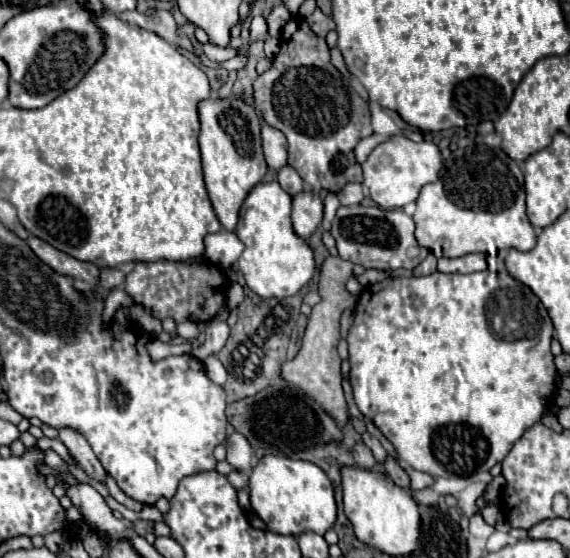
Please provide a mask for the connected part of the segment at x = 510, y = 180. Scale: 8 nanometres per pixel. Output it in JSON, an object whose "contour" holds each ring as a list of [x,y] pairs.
{"contour":[[[483,143],[465,147],[465,149],[455,149],[451,153],[451,157],[443,161],[443,169],[439,173],[439,179],[435,183],[429,183],[429,185],[425,185],[421,189],[421,193],[417,197],[417,211],[413,215],[413,221],[417,225],[415,227],[415,237],[417,237],[419,245],[427,247],[435,257],[463,257],[463,255],[469,255],[469,253],[483,253],[486,256],[496,258],[500,251],[509,251],[509,249],[531,251],[535,247],[535,239],[537,239],[537,235],[535,235],[535,231],[533,231],[533,227],[531,227],[531,223],[529,223],[529,219],[525,215],[525,191],[523,191],[523,171],[521,171],[521,167],[507,153],[503,153],[501,149],[491,149],[491,147],[483,145]]]}

